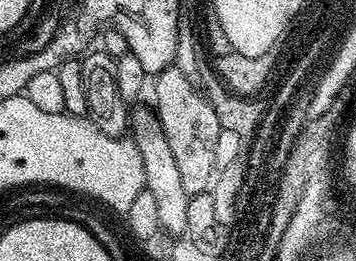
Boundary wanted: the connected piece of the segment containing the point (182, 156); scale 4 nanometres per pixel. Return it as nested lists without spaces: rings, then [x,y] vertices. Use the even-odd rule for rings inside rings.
[[[170,67],[163,70],[156,74],[155,81],[157,81],[157,86],[153,89],[154,95],[157,96],[155,112],[161,123],[163,135],[167,135],[171,155],[175,155],[183,187],[191,198],[206,192],[212,186],[218,170],[215,147],[219,147],[219,135],[222,130],[219,115],[215,115],[213,101],[192,84],[179,68]]]

